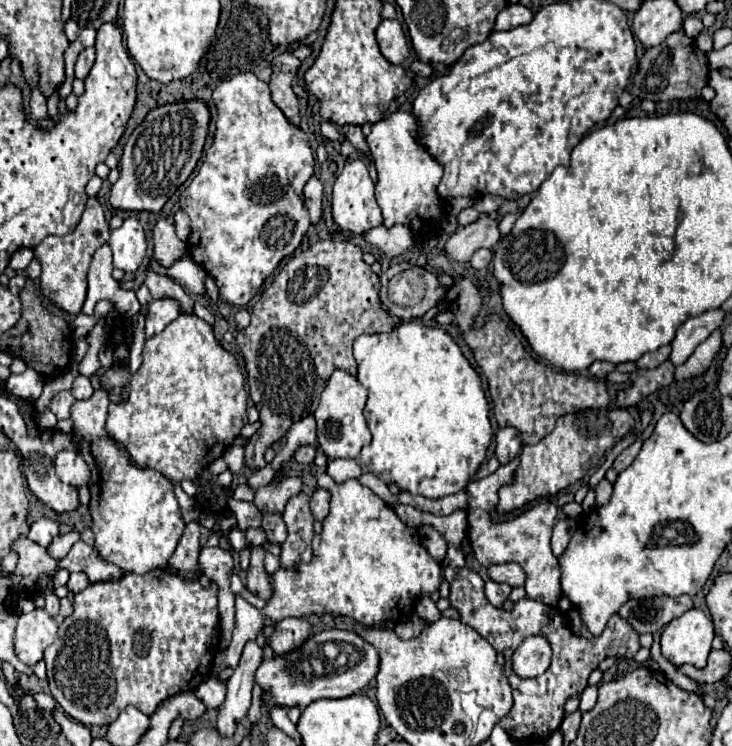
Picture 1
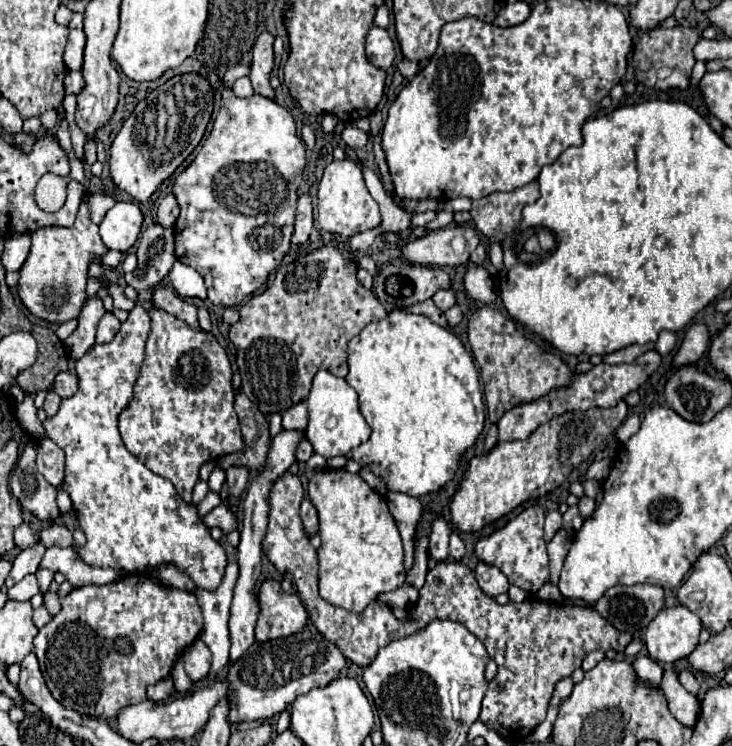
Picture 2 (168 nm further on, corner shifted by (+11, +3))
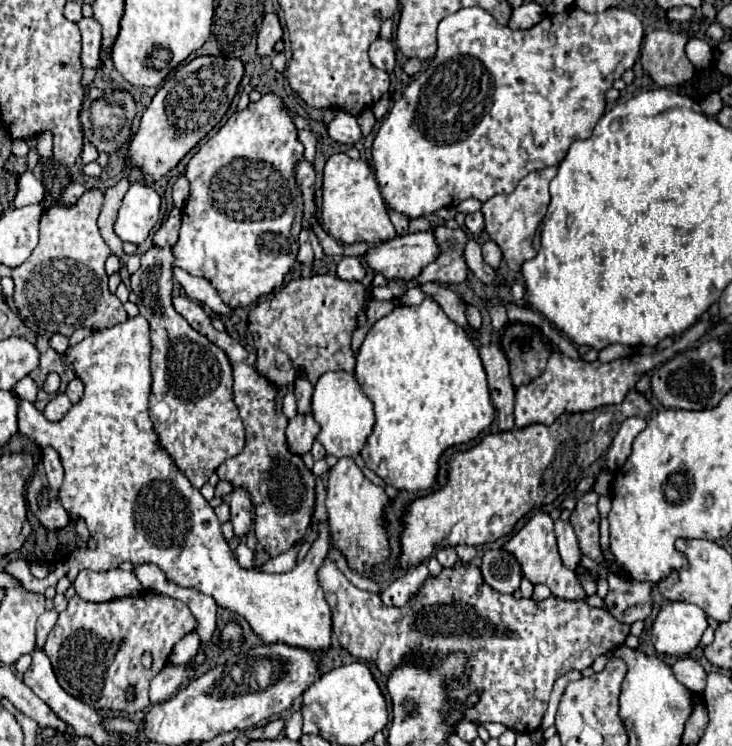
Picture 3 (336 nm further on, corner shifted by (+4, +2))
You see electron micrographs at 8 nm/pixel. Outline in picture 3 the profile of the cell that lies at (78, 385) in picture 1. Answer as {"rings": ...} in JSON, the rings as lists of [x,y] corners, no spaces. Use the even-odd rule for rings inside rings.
{"rings":[[[74,378],[66,388],[66,396],[70,398],[72,404],[76,404],[82,398],[82,392],[84,392],[84,386],[82,386],[82,382],[78,378]]]}

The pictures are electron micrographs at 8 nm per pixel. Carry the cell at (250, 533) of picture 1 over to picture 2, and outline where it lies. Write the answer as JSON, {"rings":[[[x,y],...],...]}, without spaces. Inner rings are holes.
{"rings":[[[223,503],[219,507],[215,507],[213,511],[209,511],[205,517],[203,517],[203,523],[207,527],[219,527],[225,535],[229,535],[231,531],[237,529],[237,517],[229,511],[229,507]]]}

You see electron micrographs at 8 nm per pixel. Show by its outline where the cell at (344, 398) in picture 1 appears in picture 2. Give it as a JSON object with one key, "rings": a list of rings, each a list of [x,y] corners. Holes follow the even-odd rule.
{"rings":[[[321,369],[313,377],[313,387],[307,397],[307,407],[309,407],[309,427],[305,431],[305,437],[313,445],[315,453],[323,455],[325,459],[337,457],[337,455],[347,455],[353,447],[357,447],[369,439],[371,429],[365,423],[363,415],[359,413],[357,393],[345,379]]]}

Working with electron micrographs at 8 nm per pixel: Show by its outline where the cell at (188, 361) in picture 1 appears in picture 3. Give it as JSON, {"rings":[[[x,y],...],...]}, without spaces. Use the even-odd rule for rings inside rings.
{"rings":[[[152,246],[144,256],[138,272],[132,274],[132,292],[138,298],[140,314],[150,324],[152,334],[152,394],[150,394],[150,418],[160,436],[160,446],[168,450],[176,466],[190,478],[194,488],[202,488],[216,468],[236,456],[244,448],[244,426],[238,416],[238,408],[232,396],[232,368],[228,356],[214,346],[206,336],[196,332],[172,306],[172,250]]]}

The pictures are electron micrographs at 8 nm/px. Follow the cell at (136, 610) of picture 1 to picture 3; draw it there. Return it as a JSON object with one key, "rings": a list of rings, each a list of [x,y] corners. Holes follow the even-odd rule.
{"rings":[[[156,592],[100,604],[74,596],[68,600],[68,608],[58,616],[54,630],[48,634],[44,652],[54,666],[60,686],[68,694],[94,710],[120,710],[132,714],[150,704],[150,680],[164,668],[174,644],[196,626],[196,618],[184,602],[158,596]],[[144,652],[152,652],[152,668],[142,666],[140,656]],[[128,688],[134,690],[130,702]]]}

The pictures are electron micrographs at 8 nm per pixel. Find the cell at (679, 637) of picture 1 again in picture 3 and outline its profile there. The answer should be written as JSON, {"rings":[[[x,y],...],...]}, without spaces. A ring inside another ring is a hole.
{"rings":[[[666,602],[654,624],[652,644],[660,654],[688,656],[706,630],[706,614],[690,602]]]}

